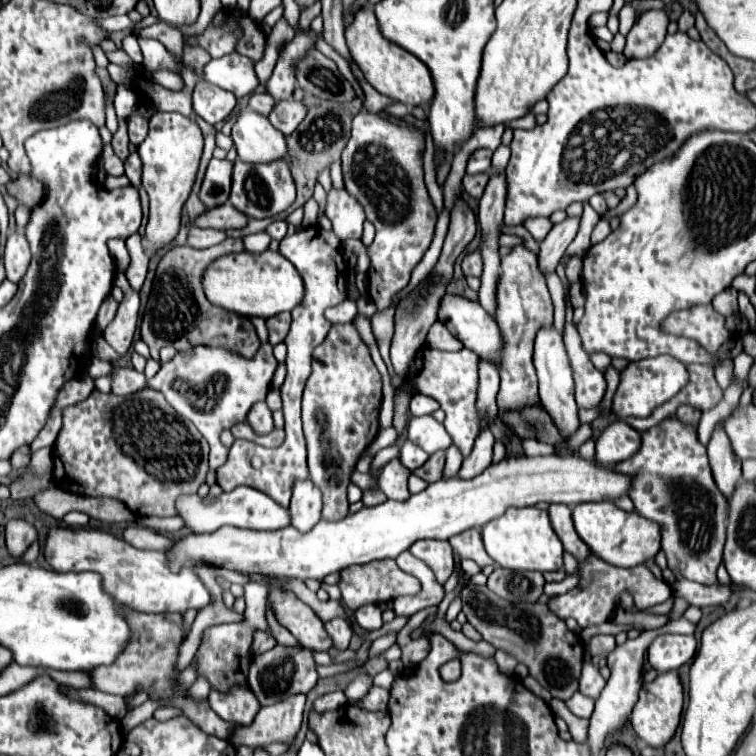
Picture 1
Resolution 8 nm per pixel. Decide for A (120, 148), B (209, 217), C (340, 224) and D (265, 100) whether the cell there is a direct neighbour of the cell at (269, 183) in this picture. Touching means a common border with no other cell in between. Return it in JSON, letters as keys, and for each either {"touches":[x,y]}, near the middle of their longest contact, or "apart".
{"A":"apart","B":{"touches":[237,210]},"C":"apart","D":"apart"}

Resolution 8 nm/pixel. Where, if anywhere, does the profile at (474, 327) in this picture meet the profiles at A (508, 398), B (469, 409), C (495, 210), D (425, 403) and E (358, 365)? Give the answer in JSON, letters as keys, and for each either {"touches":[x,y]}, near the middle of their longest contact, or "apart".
{"A":{"touches":[501,341]},"B":{"touches":[472,351]},"C":{"touches":[485,310]},"D":"apart","E":"apart"}

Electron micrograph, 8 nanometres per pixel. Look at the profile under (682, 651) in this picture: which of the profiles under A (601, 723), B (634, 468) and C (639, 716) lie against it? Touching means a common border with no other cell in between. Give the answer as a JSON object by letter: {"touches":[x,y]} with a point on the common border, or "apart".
{"A":{"touches":[648,646]},"B":"apart","C":{"touches":[667,670]}}

